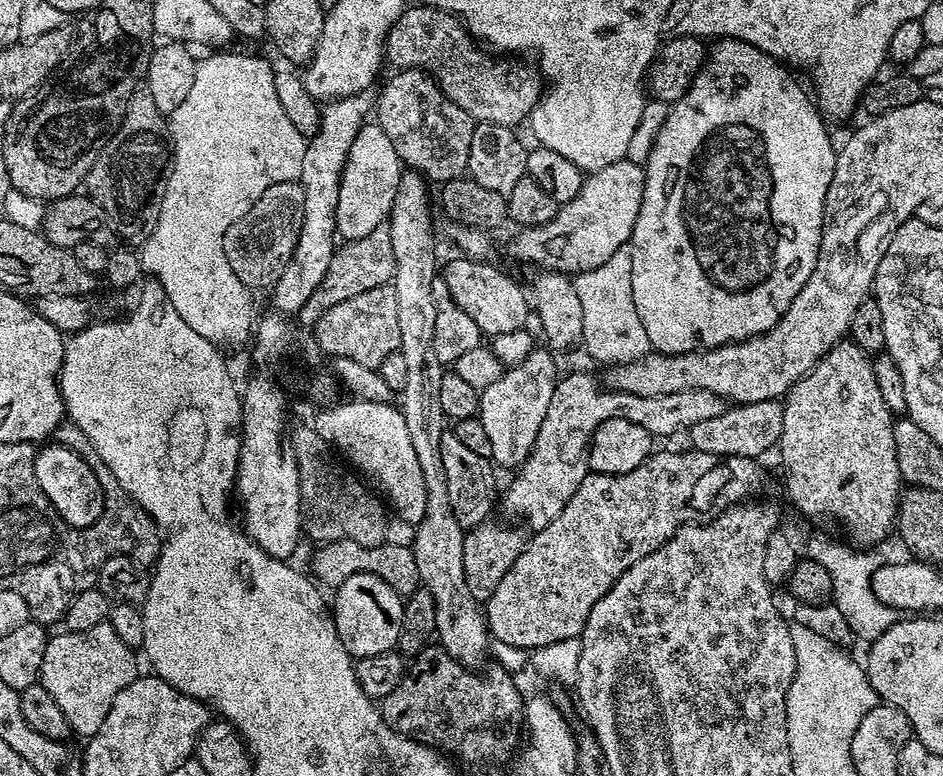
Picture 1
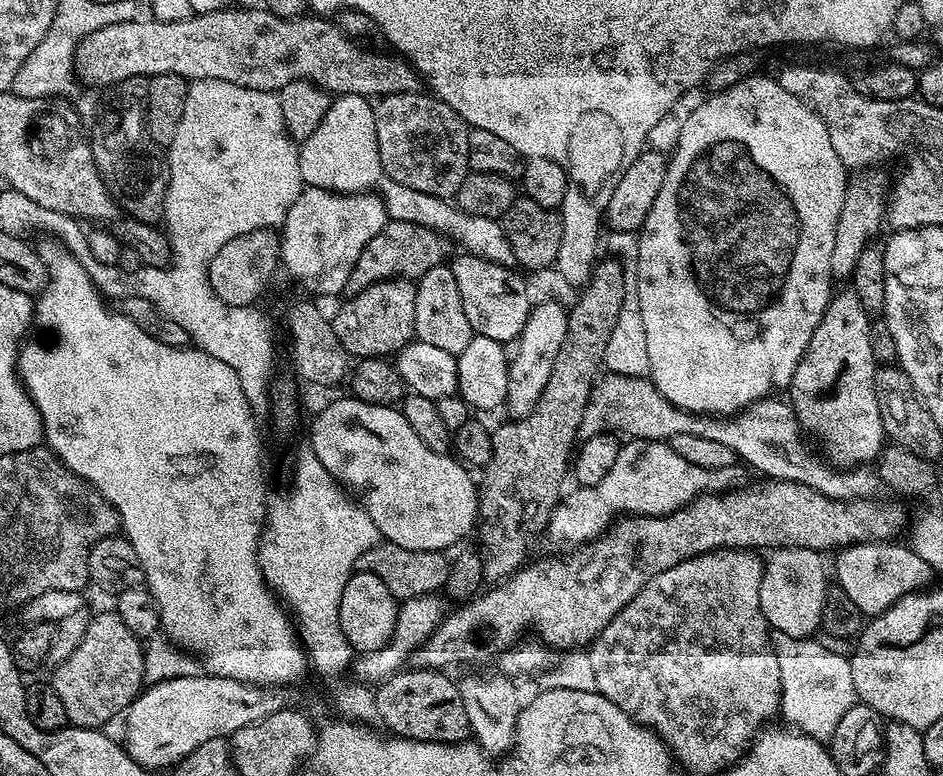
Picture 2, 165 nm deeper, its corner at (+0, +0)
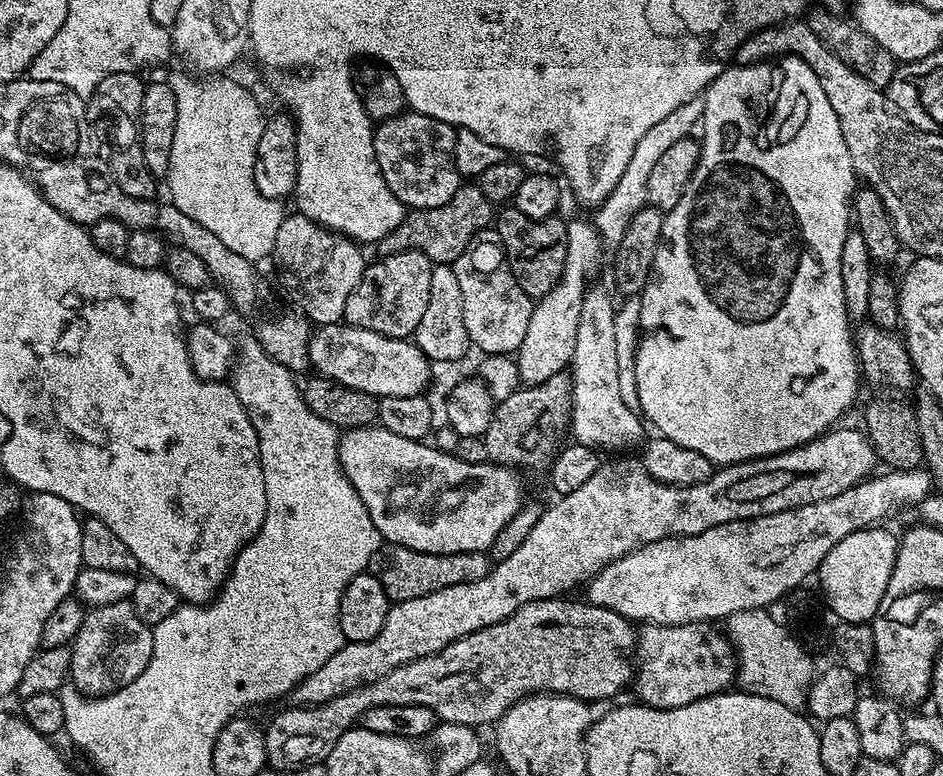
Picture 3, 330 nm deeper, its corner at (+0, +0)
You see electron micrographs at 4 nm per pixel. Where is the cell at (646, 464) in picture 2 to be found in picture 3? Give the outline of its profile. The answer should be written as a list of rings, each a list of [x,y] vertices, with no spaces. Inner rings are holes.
[[[833,427],[824,435],[792,448],[789,452],[759,456],[757,460],[717,467],[712,476],[706,478],[706,482],[690,486],[658,482],[639,459],[605,459],[599,470],[579,490],[553,499],[553,504],[545,507],[538,524],[530,530],[522,546],[505,561],[493,563],[486,578],[478,578],[478,582],[446,586],[446,590],[434,590],[434,594],[422,594],[422,598],[395,601],[388,609],[382,630],[378,630],[374,638],[362,642],[345,642],[338,654],[334,654],[334,658],[326,662],[326,666],[314,670],[314,674],[310,674],[290,693],[291,703],[296,706],[325,704],[342,694],[378,682],[378,678],[390,674],[390,670],[398,670],[398,666],[409,664],[418,658],[426,658],[466,634],[474,634],[486,626],[494,626],[494,622],[510,618],[514,610],[530,602],[554,600],[571,593],[568,591],[575,584],[583,585],[599,574],[606,565],[613,564],[628,552],[650,542],[658,542],[667,536],[702,534],[702,530],[710,530],[710,526],[722,526],[735,520],[753,520],[798,506],[810,506],[810,502],[822,502],[826,498],[834,498],[834,494],[842,494],[842,490],[850,490],[850,486],[873,475],[872,467],[878,464],[878,457],[867,435],[859,427],[840,427]]]

